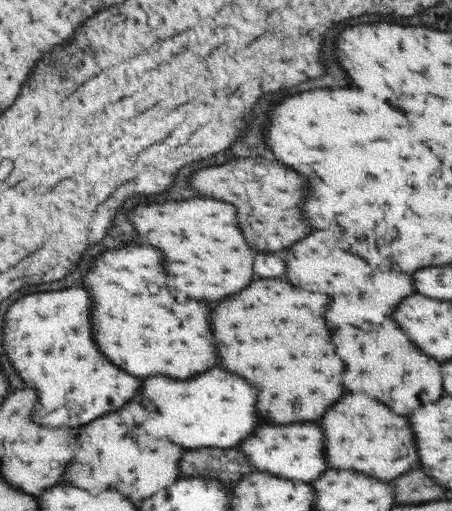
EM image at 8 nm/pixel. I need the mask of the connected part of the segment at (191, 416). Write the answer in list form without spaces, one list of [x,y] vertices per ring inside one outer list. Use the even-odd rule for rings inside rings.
[[[207,371],[189,381],[173,381],[167,377],[147,377],[143,381],[143,397],[151,399],[157,409],[155,419],[147,418],[135,429],[135,435],[151,434],[177,442],[187,450],[197,448],[233,448],[247,439],[261,425],[257,415],[255,387],[243,377],[229,371]]]

